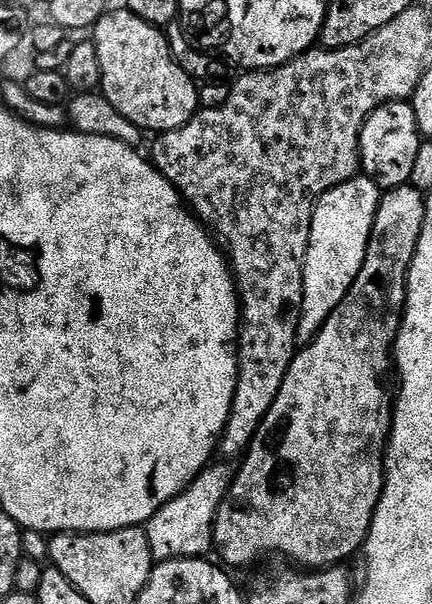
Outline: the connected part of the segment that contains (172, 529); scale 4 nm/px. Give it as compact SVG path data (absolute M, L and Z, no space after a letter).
M210 464L166 506L159 508L159 512L155 512L143 526L154 559L200 558L208 555L208 550L213 546L213 522L217 518L217 509L221 507L230 485L231 470L229 474L227 467Z

